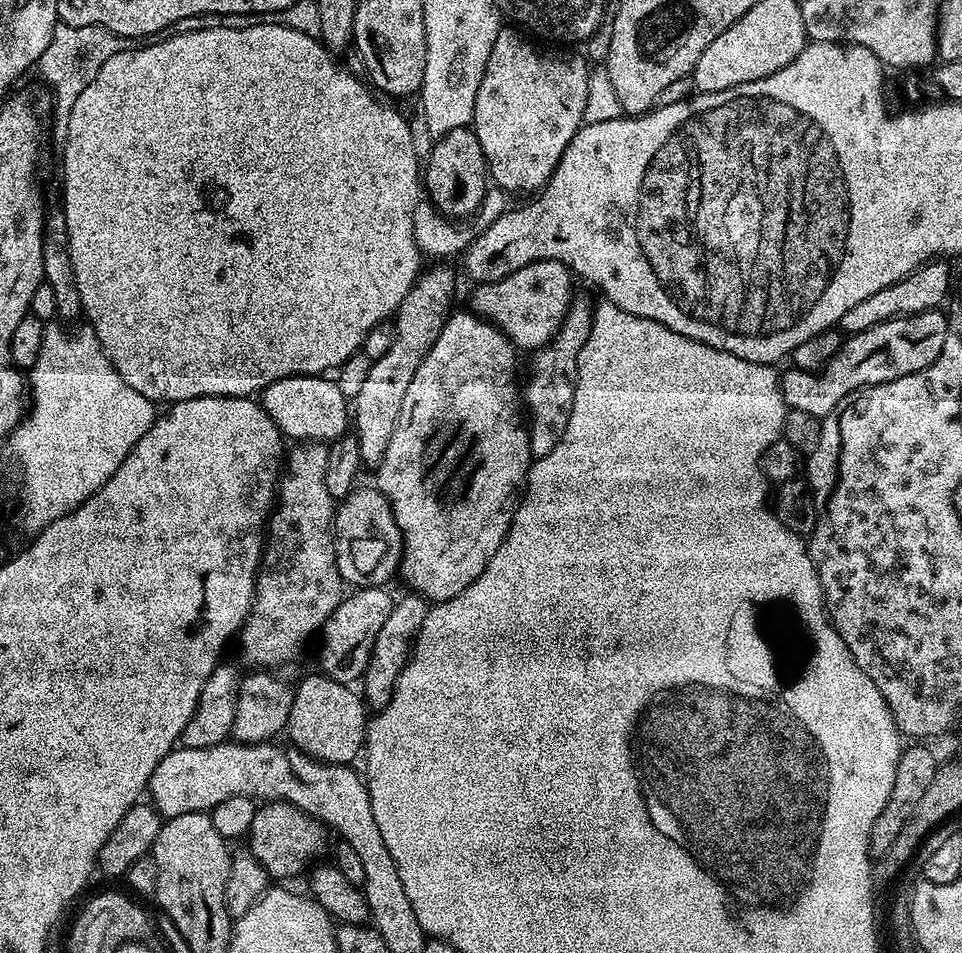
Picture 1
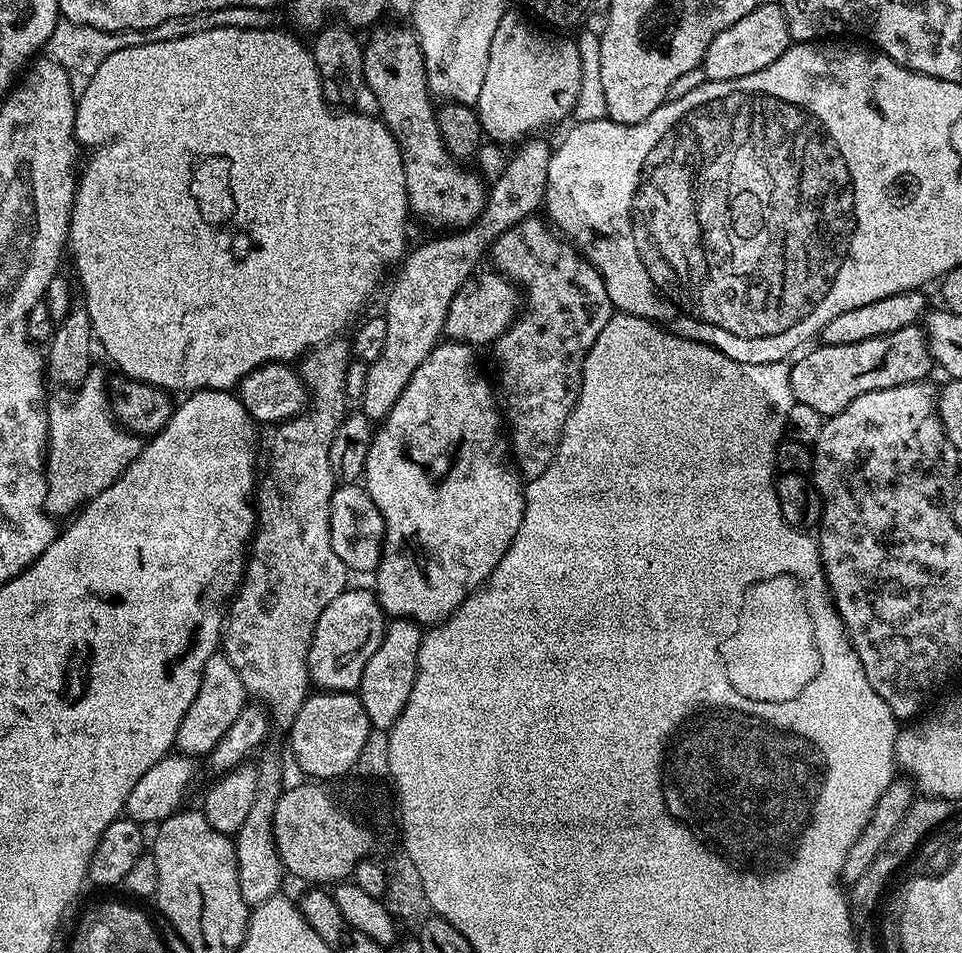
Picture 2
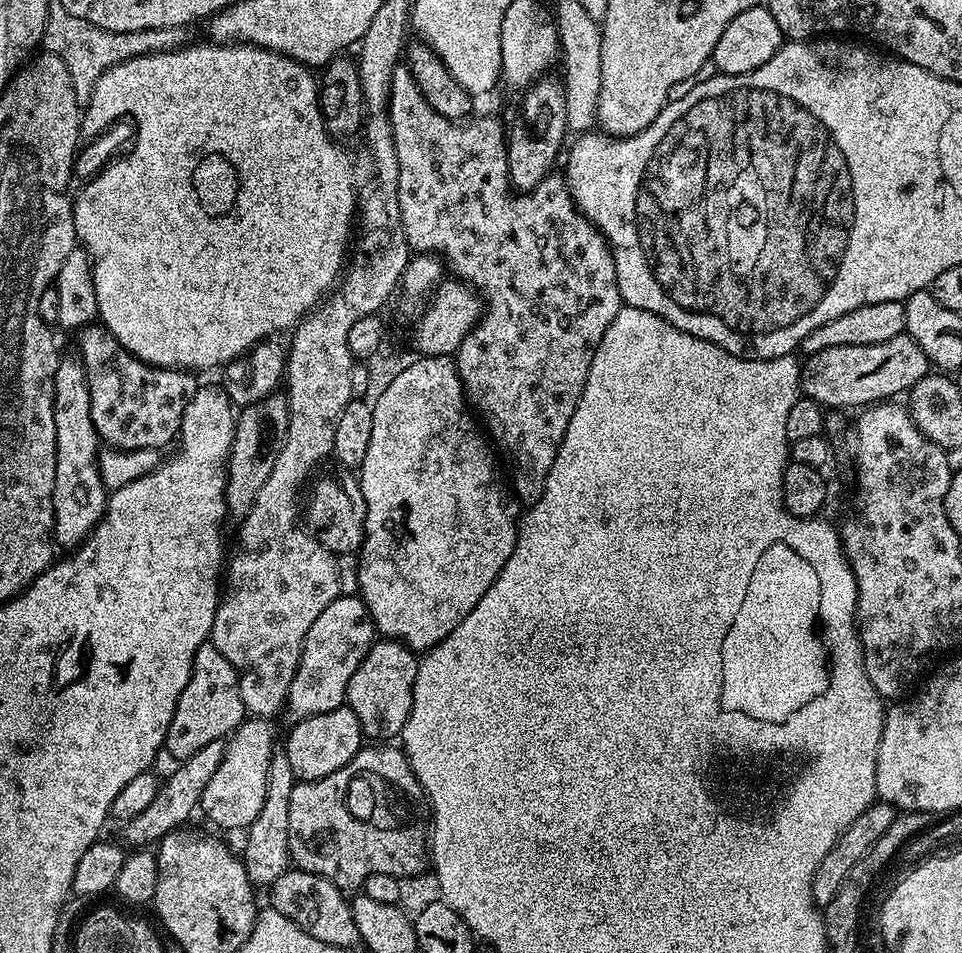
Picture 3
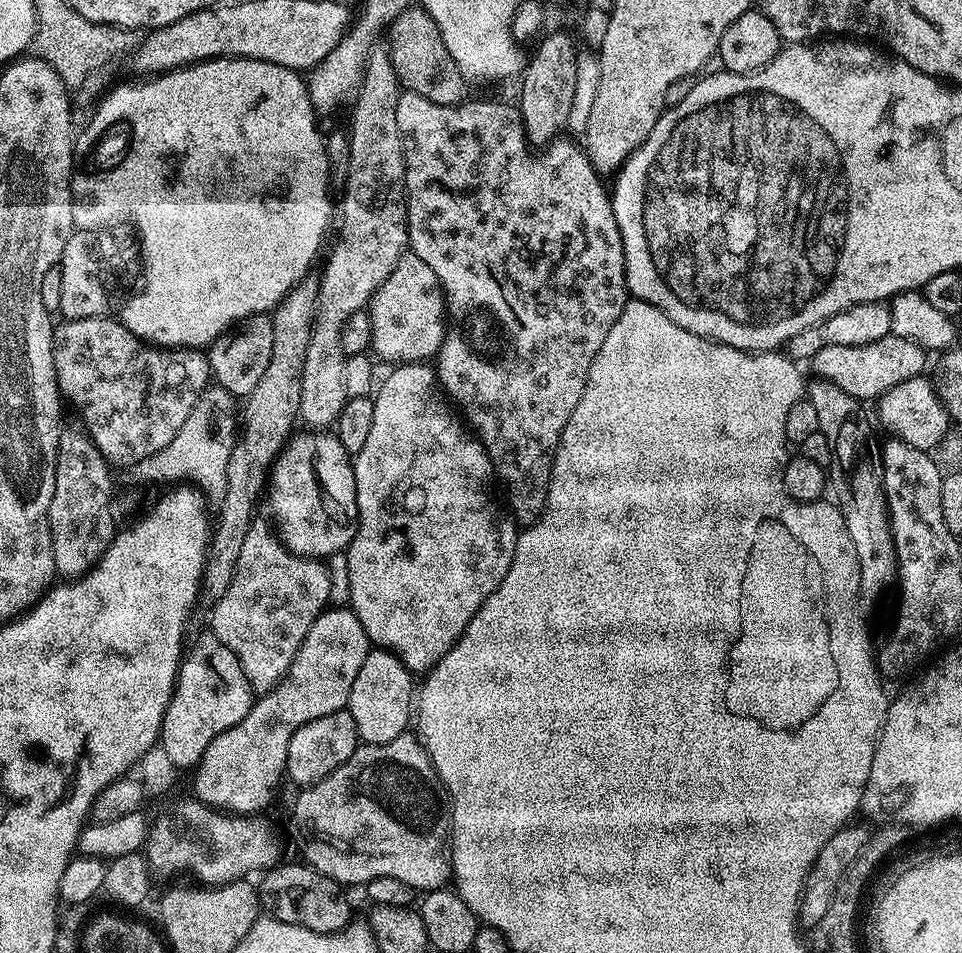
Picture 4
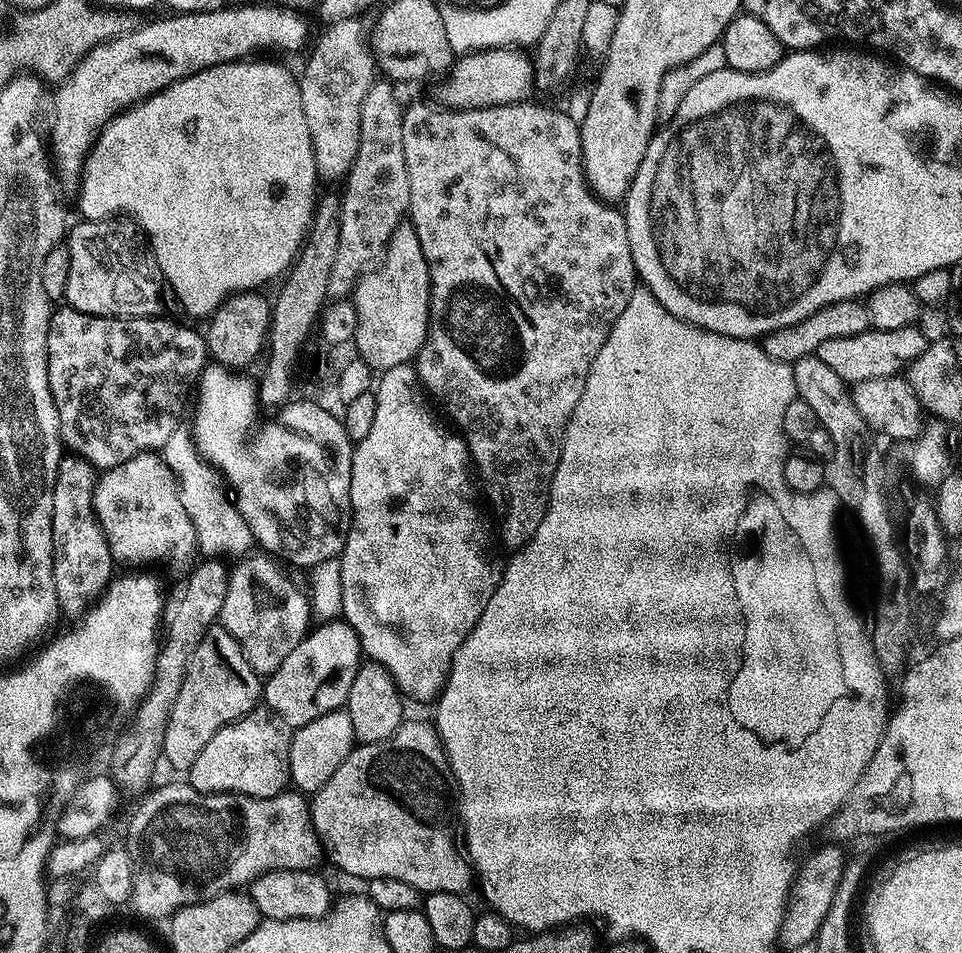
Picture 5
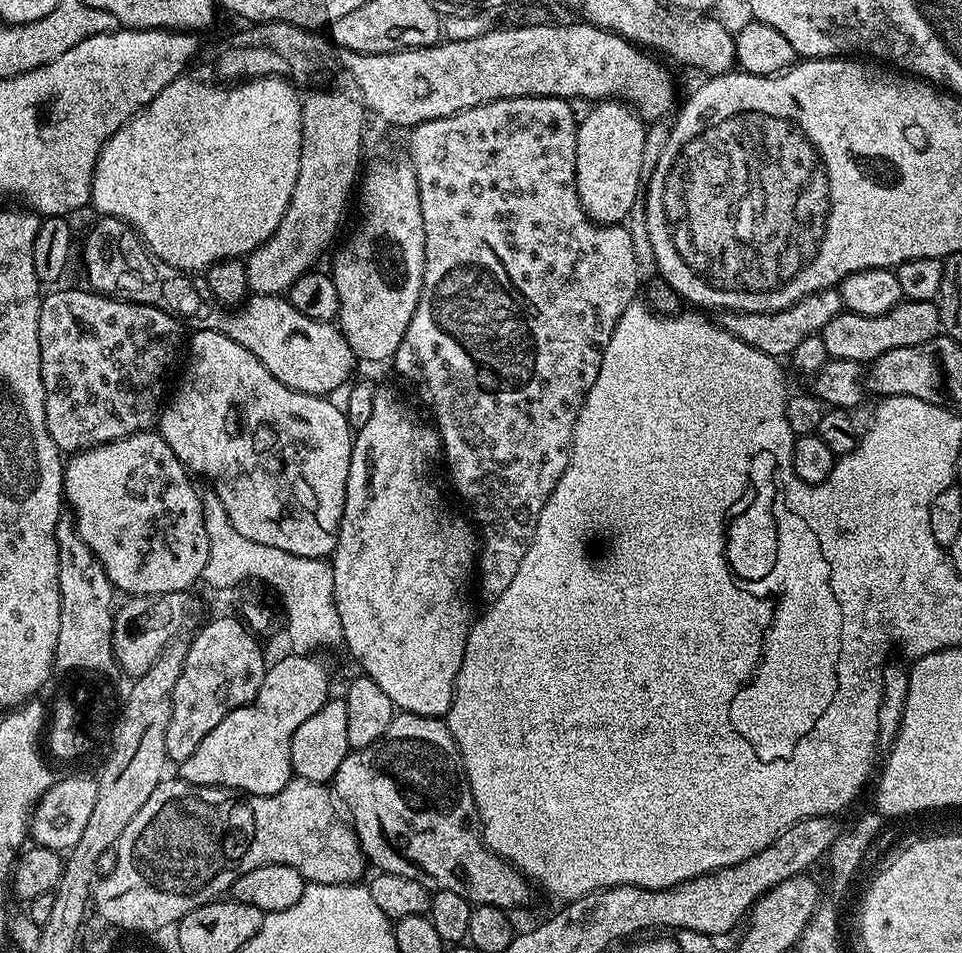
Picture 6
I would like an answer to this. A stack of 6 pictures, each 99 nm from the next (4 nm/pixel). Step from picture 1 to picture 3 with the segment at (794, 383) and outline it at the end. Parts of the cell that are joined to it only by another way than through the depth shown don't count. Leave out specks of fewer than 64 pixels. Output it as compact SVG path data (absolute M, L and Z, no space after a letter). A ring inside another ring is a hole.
M905 334L890 338L890 342L874 342L874 346L830 346L830 350L818 350L818 354L807 357L800 369L800 391L809 400L828 410L863 409L877 402L888 402L901 392L907 393L923 376L929 375L930 365L926 354Z

